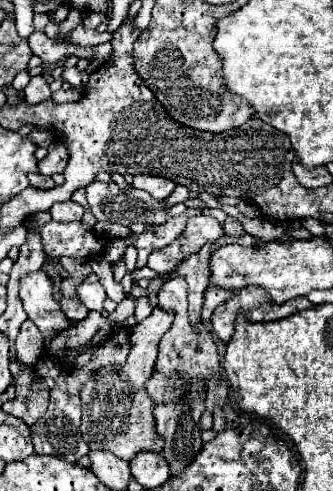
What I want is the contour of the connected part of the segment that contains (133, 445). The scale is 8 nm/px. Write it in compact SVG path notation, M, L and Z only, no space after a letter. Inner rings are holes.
M154 308L154 312L138 322L132 328L132 350L124 364L104 366L86 380L80 390L82 400L82 424L80 432L86 444L92 450L108 450L124 460L132 460L138 452L162 452L162 436L156 432L156 422L152 416L152 400L146 392L146 380L154 370L154 362L158 356L158 342L170 330L174 322L174 314L162 308Z

